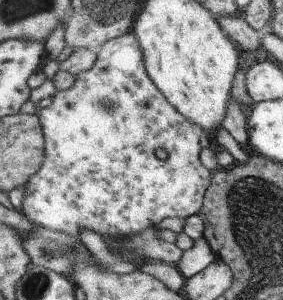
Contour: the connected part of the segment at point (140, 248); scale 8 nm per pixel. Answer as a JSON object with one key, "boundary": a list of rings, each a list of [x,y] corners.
{"boundary":[[[169,217],[158,225],[151,225],[146,233],[139,233],[132,237],[121,237],[119,240],[104,240],[108,249],[110,247],[118,252],[118,260],[130,262],[136,266],[149,262],[165,262],[177,266],[183,258],[185,251],[171,243],[161,240],[161,230],[171,230],[180,234],[184,230],[186,219]]]}

